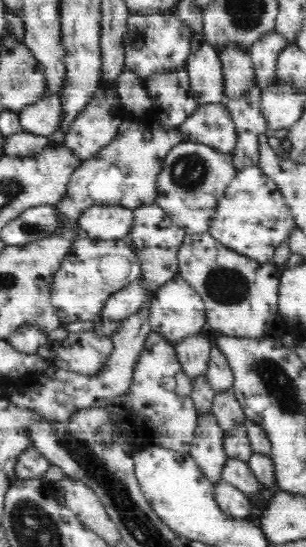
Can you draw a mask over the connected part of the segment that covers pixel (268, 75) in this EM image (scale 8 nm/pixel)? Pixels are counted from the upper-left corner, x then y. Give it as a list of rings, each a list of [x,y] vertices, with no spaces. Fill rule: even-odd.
[[[270,32],[258,40],[249,50],[255,70],[256,84],[259,88],[268,88],[277,83],[276,66],[278,54],[282,48],[287,47],[283,36],[277,32]]]

